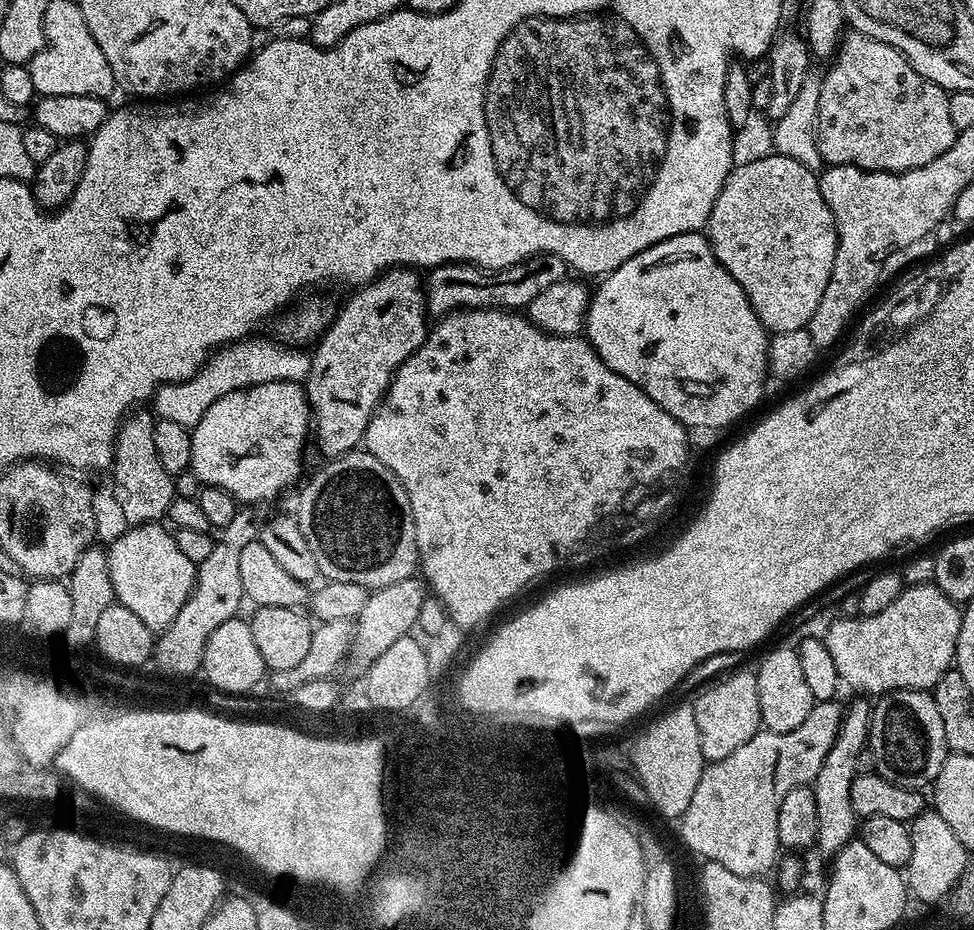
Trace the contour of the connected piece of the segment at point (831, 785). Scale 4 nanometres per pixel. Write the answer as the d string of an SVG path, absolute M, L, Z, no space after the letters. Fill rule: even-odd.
M856 698L856 701L846 708L846 719L843 721L840 734L830 754L826 754L826 762L822 762L822 770L818 770L812 788L818 806L818 830L814 844L815 847L820 847L821 854L828 856L827 858L835 857L837 852L841 852L858 832L858 817L850 802L850 790L852 781L857 777L855 760L869 743L868 723L872 720L872 712L868 709L867 702L869 703L867 699Z

